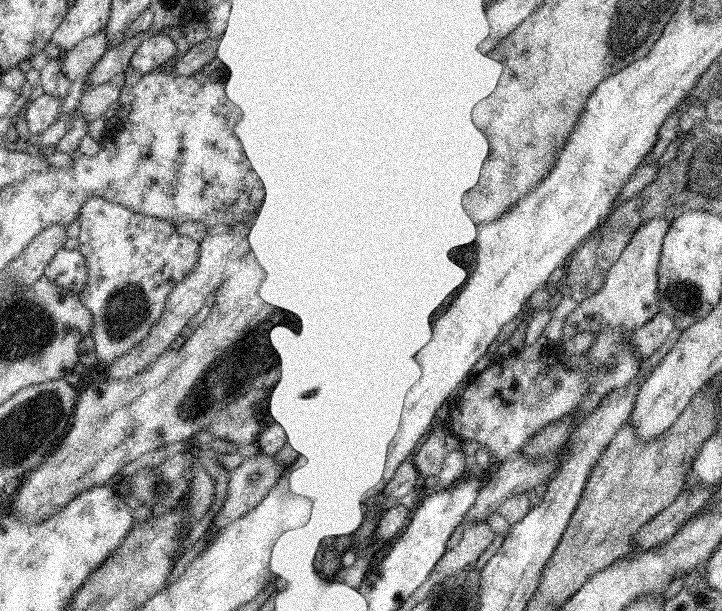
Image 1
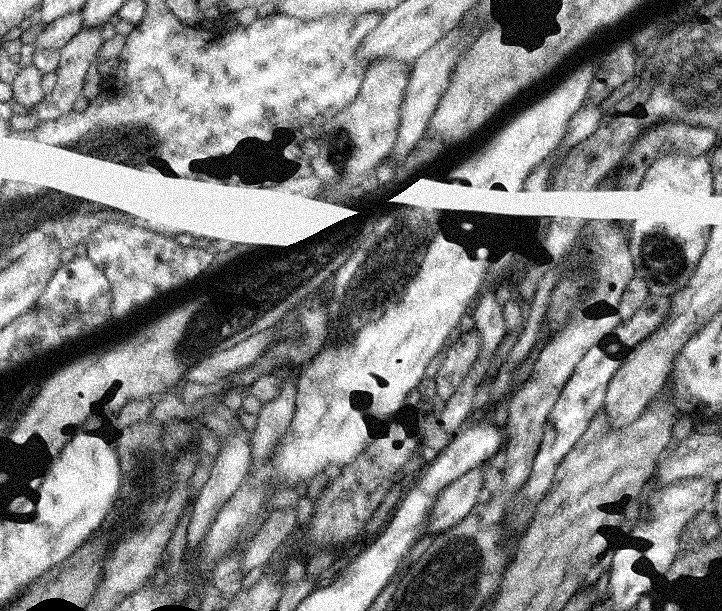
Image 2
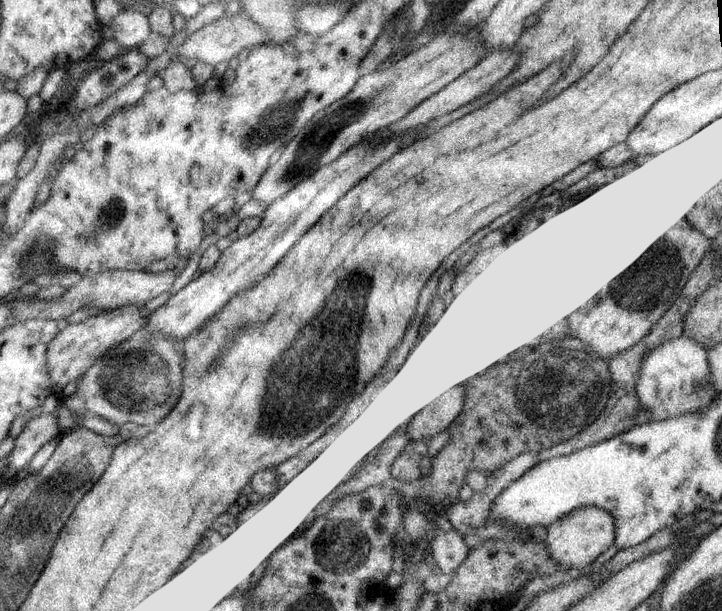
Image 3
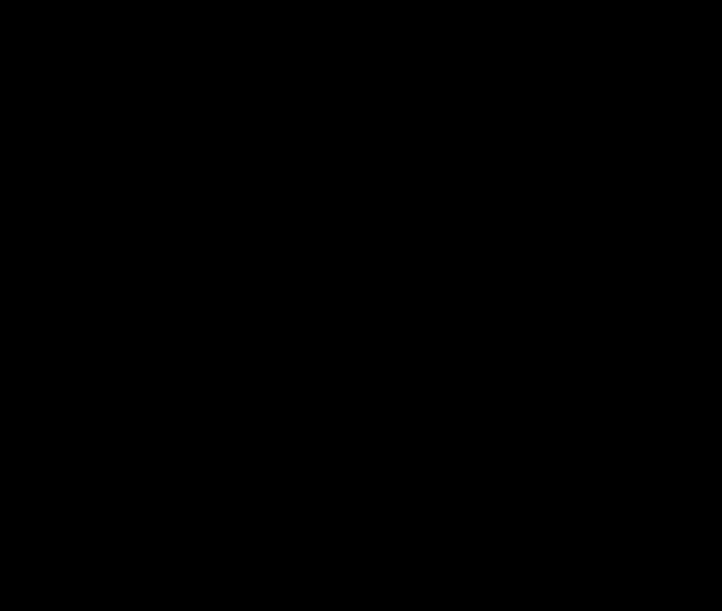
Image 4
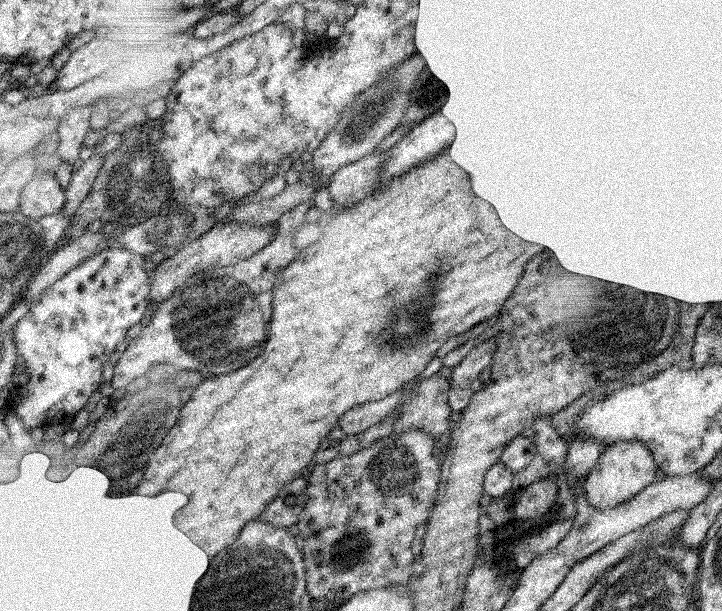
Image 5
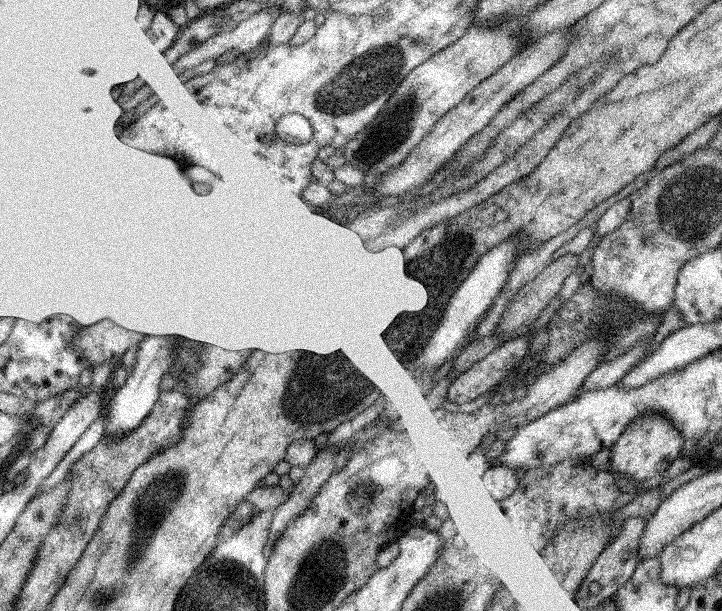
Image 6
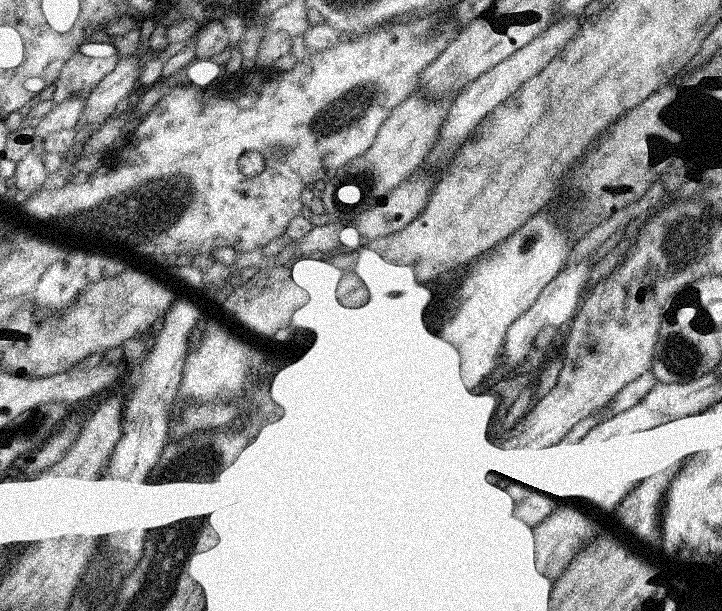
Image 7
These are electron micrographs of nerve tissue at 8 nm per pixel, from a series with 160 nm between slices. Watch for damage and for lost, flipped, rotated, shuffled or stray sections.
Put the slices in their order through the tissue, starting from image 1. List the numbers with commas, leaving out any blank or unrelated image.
1, 2, 7, 6, 3, 5

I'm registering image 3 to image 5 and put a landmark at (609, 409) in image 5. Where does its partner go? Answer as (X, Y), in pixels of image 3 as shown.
(557, 480)

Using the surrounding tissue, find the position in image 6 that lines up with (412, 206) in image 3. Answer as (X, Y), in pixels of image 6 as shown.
(523, 183)

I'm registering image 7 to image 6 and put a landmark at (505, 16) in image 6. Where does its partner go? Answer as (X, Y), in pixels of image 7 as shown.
(490, 52)

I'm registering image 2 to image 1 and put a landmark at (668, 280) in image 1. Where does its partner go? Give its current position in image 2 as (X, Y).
(648, 233)

